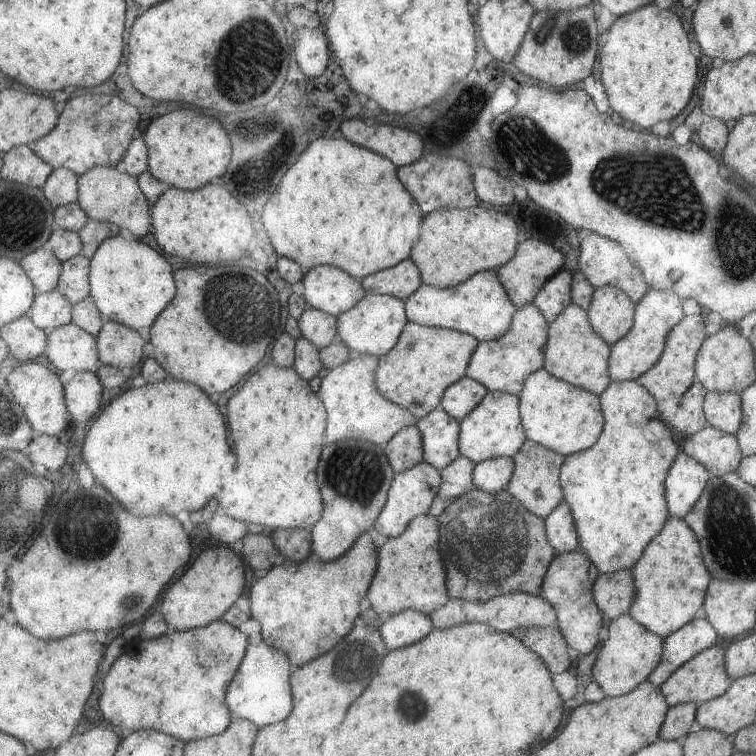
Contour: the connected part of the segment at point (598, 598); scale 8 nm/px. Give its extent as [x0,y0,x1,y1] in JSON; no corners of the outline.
[591,569,634,623]

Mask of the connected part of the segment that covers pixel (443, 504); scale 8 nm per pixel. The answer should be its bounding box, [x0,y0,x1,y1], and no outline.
[431,455,475,516]

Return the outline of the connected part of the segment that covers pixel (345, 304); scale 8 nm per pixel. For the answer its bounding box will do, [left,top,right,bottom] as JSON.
[301,265,367,317]

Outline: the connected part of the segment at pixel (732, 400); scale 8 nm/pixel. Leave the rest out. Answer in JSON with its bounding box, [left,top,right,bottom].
[702,391,741,436]

